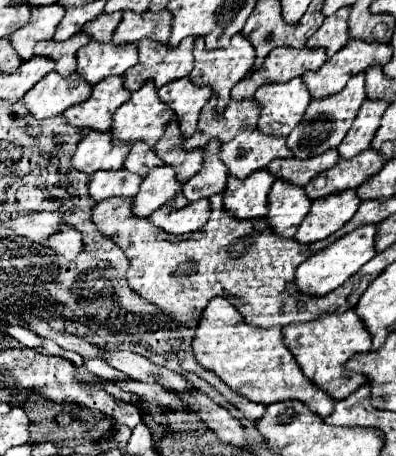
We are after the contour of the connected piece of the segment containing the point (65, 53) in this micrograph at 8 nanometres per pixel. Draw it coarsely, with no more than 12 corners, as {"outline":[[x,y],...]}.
{"outline":[[83,32],[65,42],[45,40],[33,56],[51,58],[55,72],[75,72],[75,52],[91,38]]}

